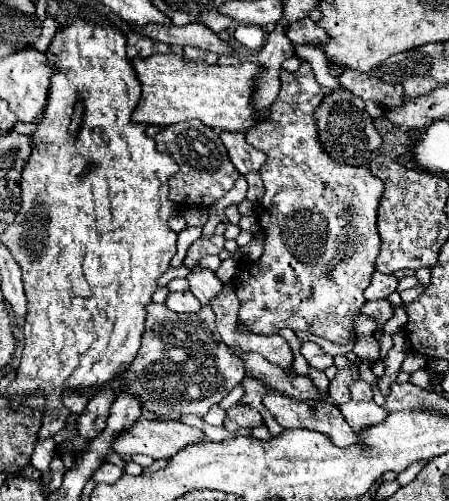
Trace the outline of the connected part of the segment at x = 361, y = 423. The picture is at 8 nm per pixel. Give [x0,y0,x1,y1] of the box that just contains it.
[341,401,387,431]

